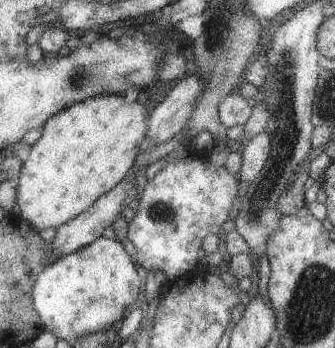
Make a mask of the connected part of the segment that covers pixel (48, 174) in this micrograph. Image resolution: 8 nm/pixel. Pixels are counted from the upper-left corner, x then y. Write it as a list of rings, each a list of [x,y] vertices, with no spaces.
[[[98,95],[77,102],[58,114],[52,115],[43,124],[43,133],[32,146],[20,170],[16,190],[16,204],[20,208],[17,216],[32,230],[41,232],[48,228],[60,228],[85,212],[108,190],[114,188],[131,171],[145,139],[147,131],[146,107],[127,102],[125,95]]]

